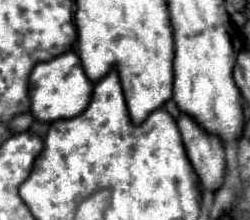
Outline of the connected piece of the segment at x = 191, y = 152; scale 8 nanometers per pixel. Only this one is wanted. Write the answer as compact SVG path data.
M184 113L178 119L178 129L182 133L186 155L198 177L200 189L214 193L224 183L224 145L216 135L202 131L196 121Z

